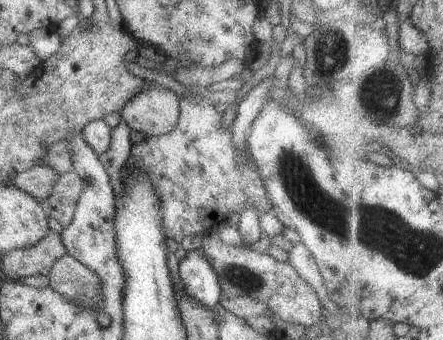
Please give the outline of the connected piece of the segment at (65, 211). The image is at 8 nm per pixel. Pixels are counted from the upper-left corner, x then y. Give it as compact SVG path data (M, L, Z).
M75 170L63 172L55 180L50 195L46 198L50 203L49 216L58 221L64 228L72 218L77 198L82 192L84 181Z

